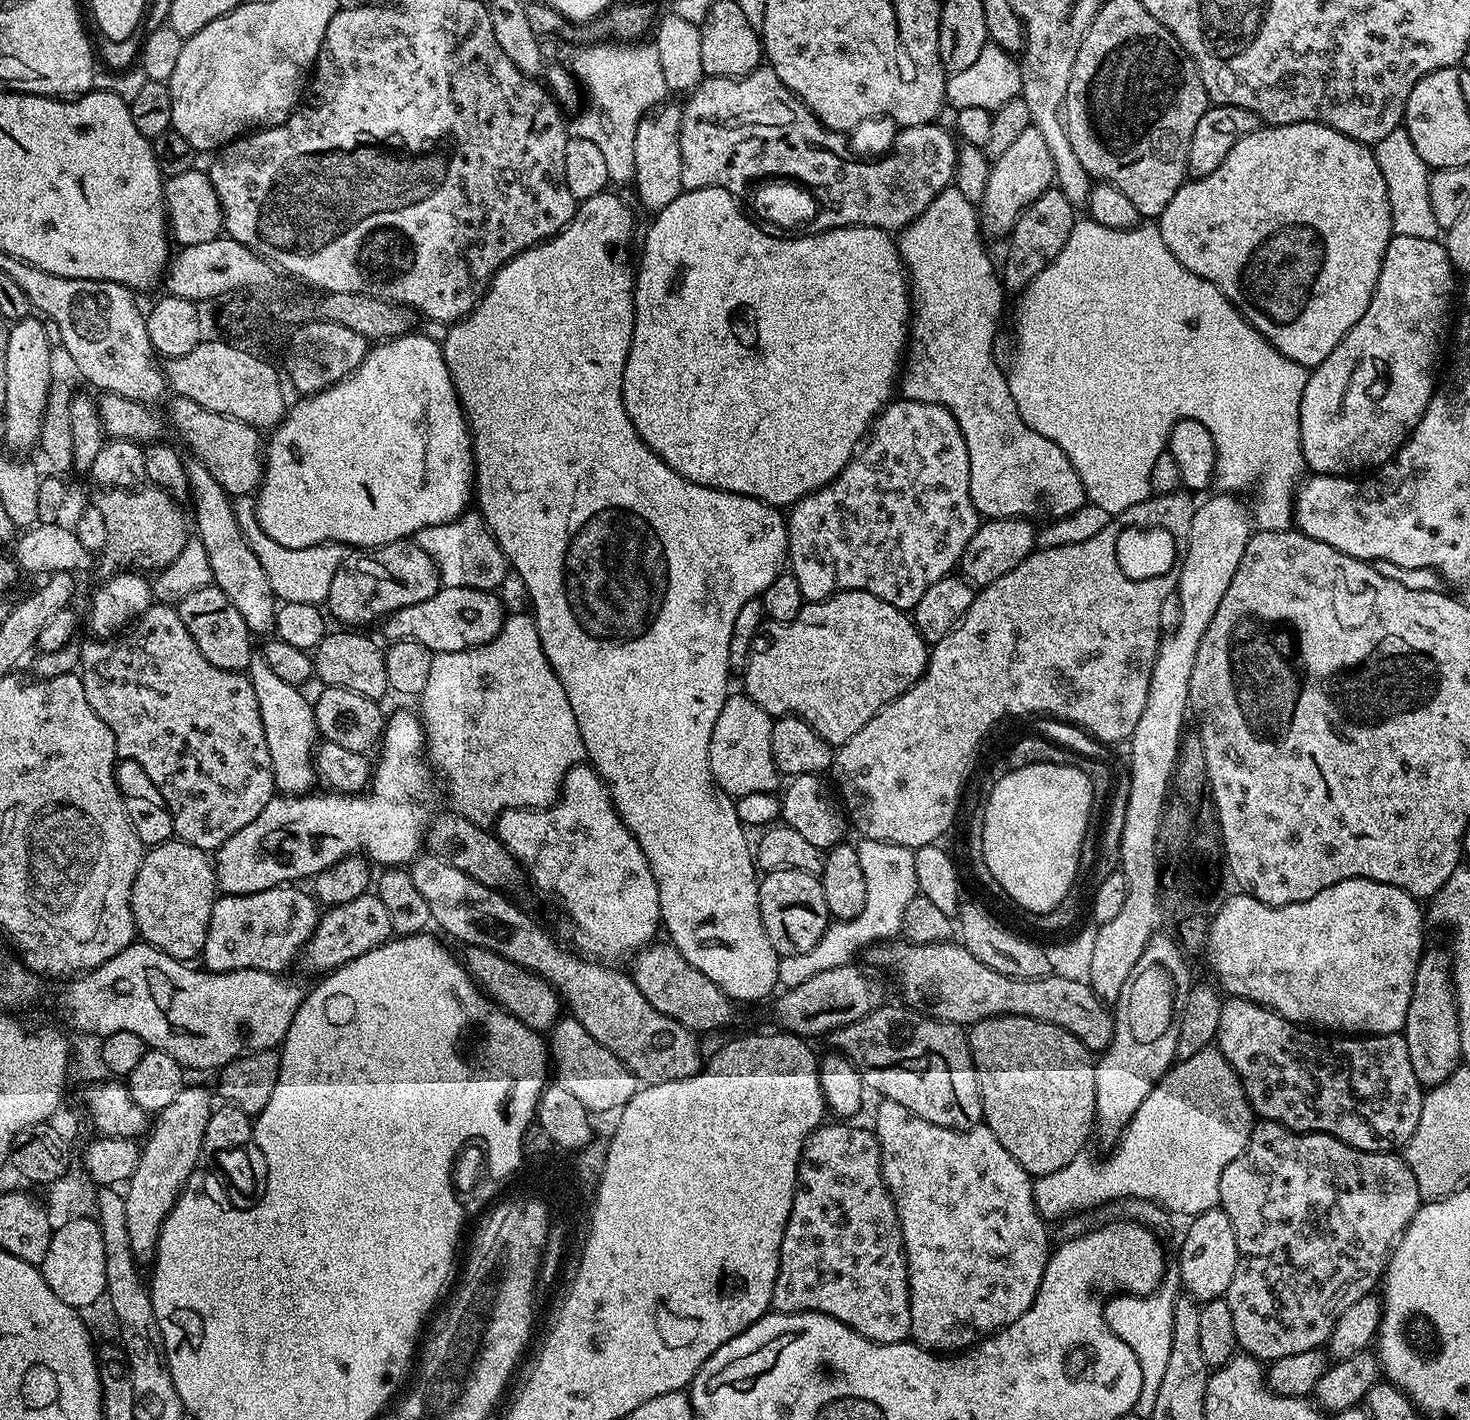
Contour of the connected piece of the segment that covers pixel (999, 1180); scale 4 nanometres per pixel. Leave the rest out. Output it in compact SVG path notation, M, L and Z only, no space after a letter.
M881 1099L876 1108L876 1124L874 1131L880 1147L880 1161L882 1162L882 1178L886 1182L888 1192L898 1214L898 1222L902 1230L904 1243L904 1257L908 1259L908 1293L910 1294L910 1330L911 1339L922 1348L937 1354L955 1354L963 1352L988 1336L1002 1331L1010 1322L1022 1318L1026 1310L1036 1300L1036 1295L1042 1282L1042 1274L1048 1265L1050 1244L1048 1248L1048 1232L1046 1221L1040 1217L1034 1206L1033 1177L1010 1154L1006 1154L1006 1146L994 1138L994 1134L987 1130L969 1130L967 1132L953 1132L950 1128L934 1126L934 1122L926 1122L918 1118L906 1106L898 1106L898 1102Z

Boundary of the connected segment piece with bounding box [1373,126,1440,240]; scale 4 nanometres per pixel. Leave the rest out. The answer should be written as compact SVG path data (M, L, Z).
M1402 126L1395 128L1376 143L1373 152L1375 161L1382 170L1383 181L1386 182L1393 233L1402 237L1437 239L1440 227L1430 205L1430 169L1410 142L1408 132Z

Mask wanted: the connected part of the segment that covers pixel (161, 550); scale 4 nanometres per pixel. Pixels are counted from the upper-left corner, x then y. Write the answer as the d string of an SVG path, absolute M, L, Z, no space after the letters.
M144 486L139 490L100 490L97 493L94 506L104 510L108 535L108 546L98 560L101 577L115 576L125 570L159 570L178 558L182 546L190 539L190 524L184 521L184 512L176 505L179 503L163 488Z

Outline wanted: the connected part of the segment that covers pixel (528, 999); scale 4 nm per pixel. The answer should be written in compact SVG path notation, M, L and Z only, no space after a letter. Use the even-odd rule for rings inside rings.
M474 948L463 949L462 963L468 969L468 975L476 982L477 988L501 1008L505 1008L511 1016L518 1018L526 1026L537 1030L551 1029L562 1016L562 1001L556 995L555 988L548 981L527 972L522 966L502 958L502 954L494 954L494 950Z

